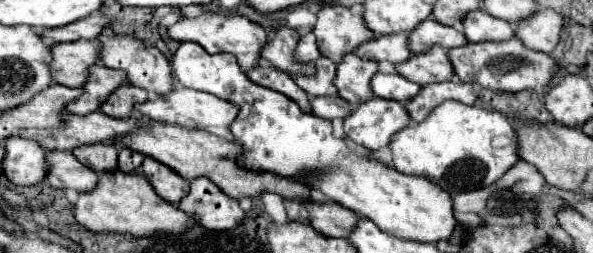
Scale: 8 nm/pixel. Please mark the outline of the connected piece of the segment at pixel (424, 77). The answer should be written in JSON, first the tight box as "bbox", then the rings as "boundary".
{"bbox":[395,45,453,85],"boundary":[[[433,45],[423,55],[411,55],[407,61],[395,65],[397,73],[405,79],[425,85],[435,81],[449,81],[453,77],[453,67],[449,63],[447,51],[439,45]]]}

